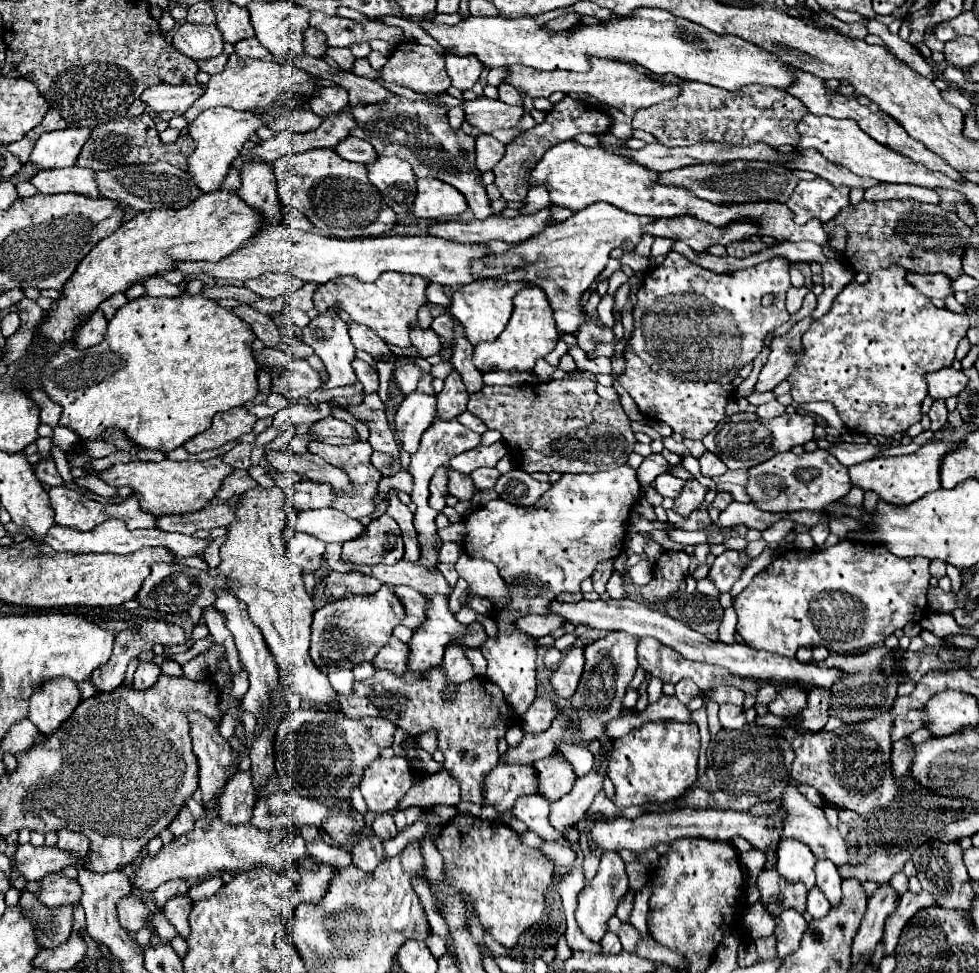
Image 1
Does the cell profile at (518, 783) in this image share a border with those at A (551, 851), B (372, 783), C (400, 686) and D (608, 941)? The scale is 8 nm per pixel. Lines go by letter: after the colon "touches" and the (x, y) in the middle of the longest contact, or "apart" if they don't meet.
A: apart
B: apart
C: touches (482, 781)
D: apart

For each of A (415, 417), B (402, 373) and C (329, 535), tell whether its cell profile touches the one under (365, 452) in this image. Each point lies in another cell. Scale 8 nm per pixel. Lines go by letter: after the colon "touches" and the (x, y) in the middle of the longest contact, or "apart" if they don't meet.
A: apart
B: apart
C: touches (343, 512)

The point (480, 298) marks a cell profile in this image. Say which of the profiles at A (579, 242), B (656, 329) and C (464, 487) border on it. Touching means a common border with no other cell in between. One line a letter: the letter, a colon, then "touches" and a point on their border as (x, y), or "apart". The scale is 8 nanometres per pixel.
A: touches (514, 281)
B: apart
C: apart

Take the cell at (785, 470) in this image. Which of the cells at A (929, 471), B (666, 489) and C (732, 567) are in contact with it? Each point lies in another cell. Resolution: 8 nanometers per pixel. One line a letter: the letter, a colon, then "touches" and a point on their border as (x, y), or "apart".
A: touches (849, 476)
B: apart
C: apart

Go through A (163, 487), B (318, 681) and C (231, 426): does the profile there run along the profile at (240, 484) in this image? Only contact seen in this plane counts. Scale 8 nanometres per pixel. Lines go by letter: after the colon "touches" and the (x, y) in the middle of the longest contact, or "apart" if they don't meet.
A: touches (222, 483)
B: touches (249, 489)
C: apart

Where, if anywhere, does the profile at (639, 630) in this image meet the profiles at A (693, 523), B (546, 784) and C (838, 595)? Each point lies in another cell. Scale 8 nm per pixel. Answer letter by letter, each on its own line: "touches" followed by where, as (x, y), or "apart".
A: apart
B: apart
C: touches (768, 650)

